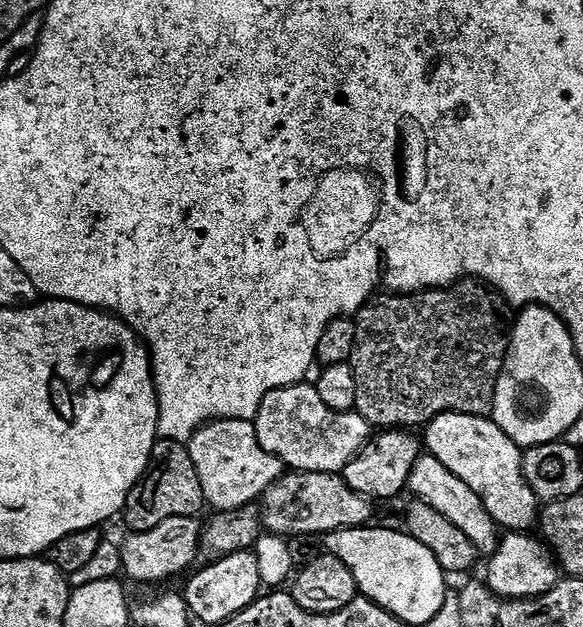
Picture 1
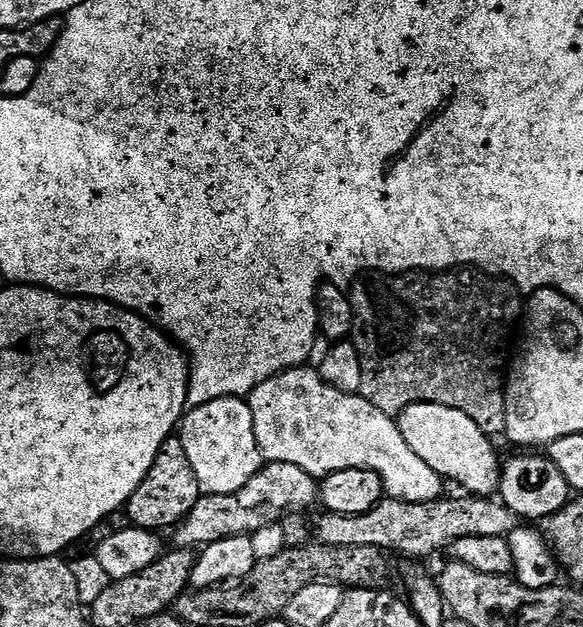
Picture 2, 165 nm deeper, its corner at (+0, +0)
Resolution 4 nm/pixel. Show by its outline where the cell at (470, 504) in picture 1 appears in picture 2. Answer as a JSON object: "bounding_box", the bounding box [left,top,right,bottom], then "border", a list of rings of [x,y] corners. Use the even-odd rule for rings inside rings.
{"bounding_box":[250,366,446,502],"border":[[[312,366],[291,368],[289,372],[279,372],[266,382],[262,382],[250,393],[250,403],[254,414],[254,430],[258,438],[260,452],[265,461],[274,464],[289,464],[306,470],[306,474],[323,478],[342,470],[370,470],[377,472],[384,483],[384,491],[389,497],[402,498],[406,502],[430,502],[445,495],[446,481],[406,442],[400,433],[400,425],[393,417],[378,410],[362,394],[343,392],[330,386]]]}

